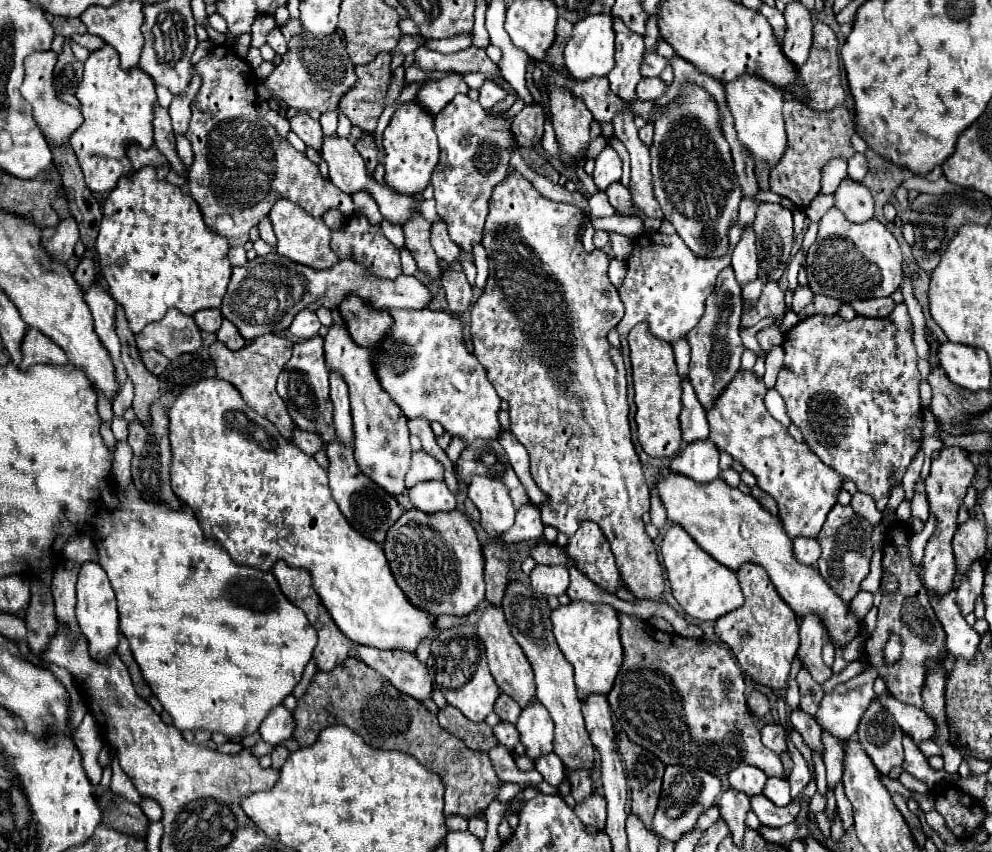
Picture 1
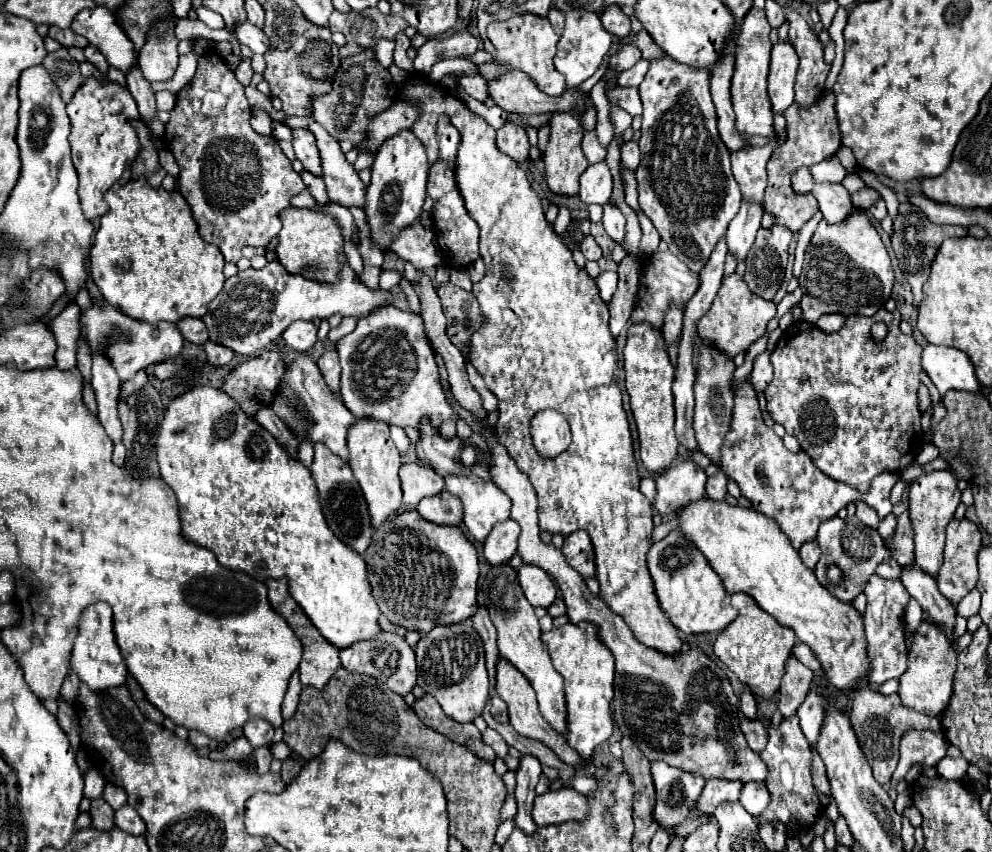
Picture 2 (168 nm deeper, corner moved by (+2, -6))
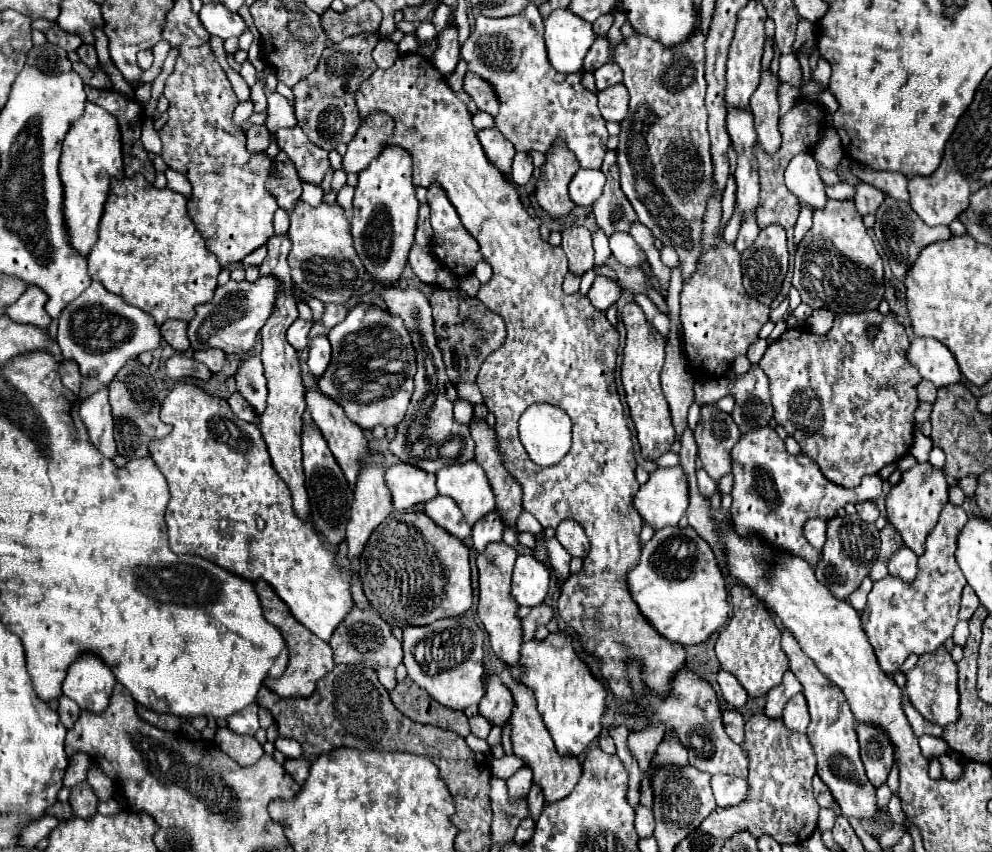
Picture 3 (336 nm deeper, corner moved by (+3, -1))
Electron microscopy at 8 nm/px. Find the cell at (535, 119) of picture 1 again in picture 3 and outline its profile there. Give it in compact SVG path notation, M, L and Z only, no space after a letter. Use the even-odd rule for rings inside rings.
M492 127L490 129L480 129L478 131L478 141L488 157L488 161L492 165L496 165L500 169L500 173L510 175L510 165L512 165L512 157L514 157L514 147L510 147L510 143L506 143L506 139L502 139L502 135L498 135Z

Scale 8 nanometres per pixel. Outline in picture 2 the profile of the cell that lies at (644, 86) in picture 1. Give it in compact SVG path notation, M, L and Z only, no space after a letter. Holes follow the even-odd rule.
M619 86L619 88L615 88L615 92L611 92L611 100L615 100L615 104L619 104L631 116L637 116L637 114L643 112L639 88L621 88Z

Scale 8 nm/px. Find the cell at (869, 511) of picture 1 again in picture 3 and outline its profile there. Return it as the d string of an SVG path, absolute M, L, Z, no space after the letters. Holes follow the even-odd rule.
M862 501L862 503L858 503L856 505L856 511L858 511L858 515L866 523L874 523L878 519L878 515L880 515L880 511L878 511L878 507L876 507L874 501Z

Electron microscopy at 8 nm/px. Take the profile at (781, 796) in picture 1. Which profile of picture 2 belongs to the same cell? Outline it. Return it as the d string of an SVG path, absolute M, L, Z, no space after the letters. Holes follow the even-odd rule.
M747 782L743 786L743 792L739 796L739 802L751 816L759 816L771 802L771 794L765 786L765 782Z

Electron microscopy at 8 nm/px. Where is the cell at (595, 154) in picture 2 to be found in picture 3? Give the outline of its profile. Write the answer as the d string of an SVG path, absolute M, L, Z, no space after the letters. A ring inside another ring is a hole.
M534 3L502 19L478 15L470 37L460 45L460 59L468 63L472 73L492 85L500 103L494 127L516 151L546 153L556 141L564 141L582 169L600 169L608 131L594 103L596 93L582 87L582 72L566 75L550 67L542 39L542 17Z

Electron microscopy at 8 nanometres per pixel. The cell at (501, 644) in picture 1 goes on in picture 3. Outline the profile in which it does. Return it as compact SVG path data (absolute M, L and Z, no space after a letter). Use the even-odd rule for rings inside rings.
M504 669L500 673L500 679L514 695L514 709L512 709L512 717L510 717L514 755L522 759L524 767L532 769L532 773L534 773L532 783L542 789L546 803L548 805L556 803L556 801L564 799L566 795L570 795L570 791L574 789L574 783L578 783L578 775L582 775L580 759L562 759L562 755L556 755L550 733L546 731L546 727L542 727L542 717L538 715L538 711L534 707L532 691L528 687L522 687L522 683L514 683L514 679L510 679L508 669Z

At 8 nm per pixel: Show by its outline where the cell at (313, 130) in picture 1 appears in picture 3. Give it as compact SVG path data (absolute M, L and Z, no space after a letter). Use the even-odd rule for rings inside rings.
M298 127L278 129L274 137L280 151L284 151L290 157L290 161L296 165L300 181L320 185L324 173L330 169L328 153L322 151L320 147L314 147Z

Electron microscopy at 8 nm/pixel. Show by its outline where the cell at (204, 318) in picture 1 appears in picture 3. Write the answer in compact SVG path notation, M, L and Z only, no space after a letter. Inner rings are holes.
M174 319L166 321L160 327L160 335L176 351L186 351L190 347L190 343L186 339L186 323L182 323L182 321L174 321Z

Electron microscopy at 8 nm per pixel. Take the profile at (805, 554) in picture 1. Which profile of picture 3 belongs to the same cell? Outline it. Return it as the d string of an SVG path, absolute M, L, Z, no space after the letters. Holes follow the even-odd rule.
M810 519L804 525L804 535L812 547L822 549L824 539L826 539L826 521L824 519Z

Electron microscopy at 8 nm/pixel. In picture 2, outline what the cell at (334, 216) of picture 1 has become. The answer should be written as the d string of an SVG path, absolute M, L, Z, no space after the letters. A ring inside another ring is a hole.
M343 252L339 254L339 264L343 268L339 272L337 284L311 284L311 280L303 278L301 274L289 274L279 260L267 262L267 266L261 270L249 268L227 278L225 288L211 302L207 316L203 316L209 338L231 348L233 352L253 356L257 350L279 338L281 332L295 320L329 318L333 314L365 318L375 308L383 308L393 302L391 292L367 288L359 280Z

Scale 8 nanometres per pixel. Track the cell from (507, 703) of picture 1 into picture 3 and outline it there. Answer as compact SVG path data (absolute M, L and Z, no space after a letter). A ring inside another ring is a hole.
M488 675L484 679L484 687L486 687L486 693L478 703L478 715L488 719L492 725L502 727L510 719L510 713L514 707L512 693L506 685L502 685L498 675Z

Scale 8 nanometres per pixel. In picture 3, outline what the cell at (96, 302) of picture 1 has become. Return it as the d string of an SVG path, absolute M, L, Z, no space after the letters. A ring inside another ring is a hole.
M102 389L92 395L92 399L86 399L80 403L80 417L82 423L88 429L90 443L108 459L116 455L116 443L114 443L114 419L110 417L110 405L106 399L106 391Z

